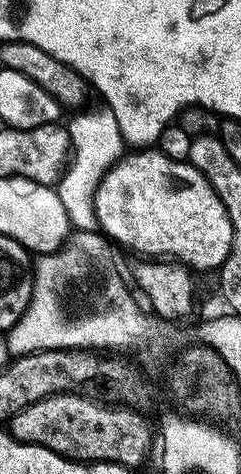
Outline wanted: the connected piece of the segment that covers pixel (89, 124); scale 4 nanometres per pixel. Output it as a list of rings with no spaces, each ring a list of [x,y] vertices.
[[[85,108],[79,109],[77,112],[79,114],[74,114],[70,118],[70,126],[68,125],[68,135],[69,135],[69,147],[72,151],[68,158],[68,165],[61,178],[58,179],[56,183],[56,189],[58,195],[60,196],[60,201],[64,204],[64,211],[67,212],[67,216],[70,218],[70,225],[75,231],[95,231],[98,227],[98,221],[96,220],[96,214],[94,212],[94,193],[98,190],[99,184],[102,182],[104,175],[108,173],[109,170],[113,168],[118,159],[123,157],[124,154],[124,143],[122,141],[122,133],[120,132],[120,124],[116,120],[116,116],[113,114],[109,108],[101,108],[102,110],[84,110]]]

